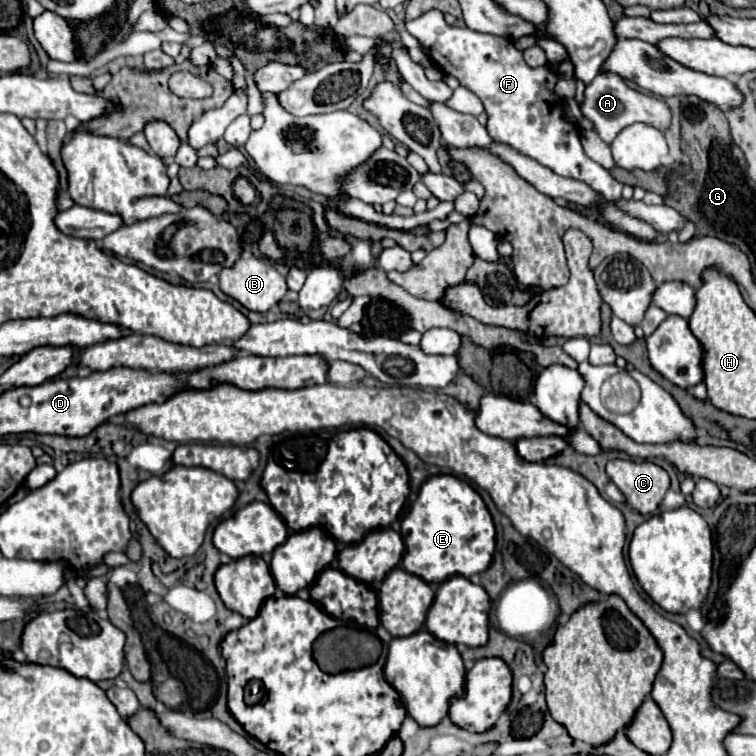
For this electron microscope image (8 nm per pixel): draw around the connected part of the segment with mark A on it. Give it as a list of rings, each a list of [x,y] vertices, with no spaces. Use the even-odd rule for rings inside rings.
[[[598,73],[598,77],[586,87],[586,101],[582,103],[582,113],[590,121],[594,121],[596,133],[602,137],[604,143],[612,143],[620,133],[620,129],[632,123],[646,123],[660,129],[662,133],[666,133],[672,125],[672,111],[664,99],[630,89],[618,75],[604,75],[604,73]]]

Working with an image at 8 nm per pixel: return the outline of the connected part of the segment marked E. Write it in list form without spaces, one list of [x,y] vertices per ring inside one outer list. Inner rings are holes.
[[[436,475],[424,481],[418,499],[402,519],[406,553],[402,567],[430,585],[440,585],[454,575],[484,573],[496,551],[496,527],[482,497],[454,475]]]

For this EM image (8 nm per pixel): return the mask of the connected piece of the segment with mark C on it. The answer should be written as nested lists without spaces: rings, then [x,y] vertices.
[[[614,459],[606,465],[606,473],[622,491],[626,503],[642,515],[654,513],[670,487],[668,473],[650,461],[634,463]]]

